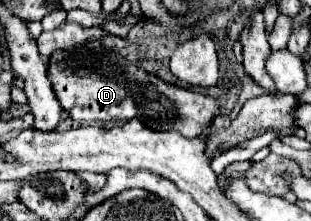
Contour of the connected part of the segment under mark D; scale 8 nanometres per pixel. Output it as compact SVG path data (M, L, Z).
M99 42L93 50L73 48L57 50L49 58L49 78L61 106L79 122L109 122L139 118L153 130L181 132L187 138L195 138L207 132L213 116L217 114L217 102L199 92L167 84L161 78L145 72L143 68L127 62L115 52L103 50Z

